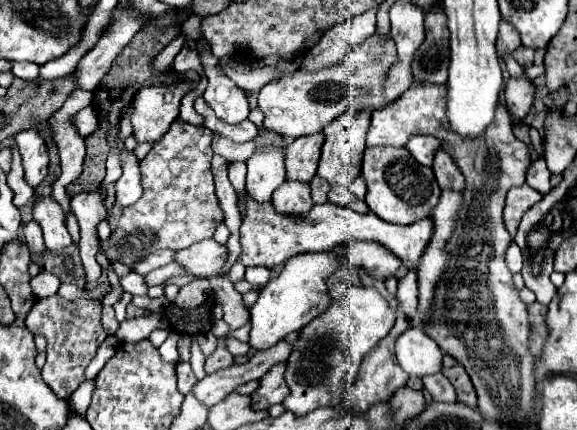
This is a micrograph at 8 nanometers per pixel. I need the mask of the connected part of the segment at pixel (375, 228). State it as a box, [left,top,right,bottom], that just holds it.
[240,200,432,268]

